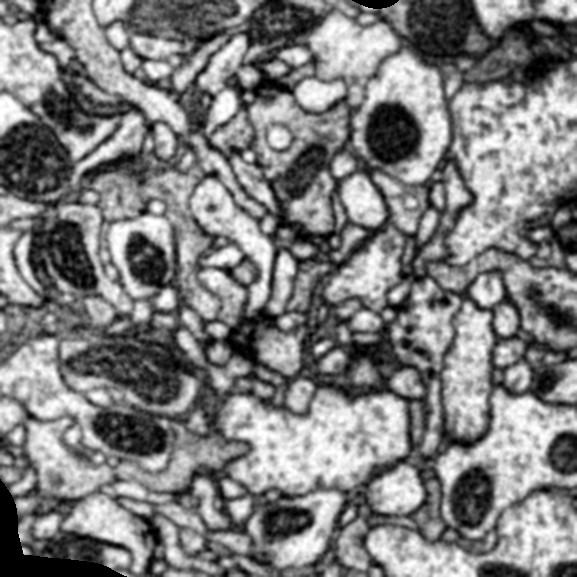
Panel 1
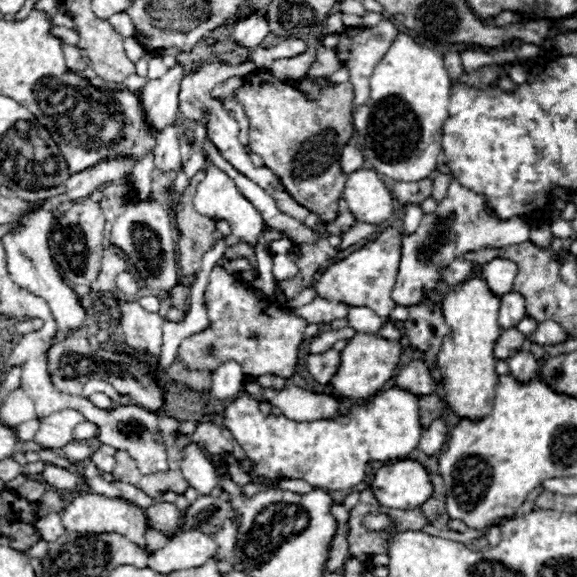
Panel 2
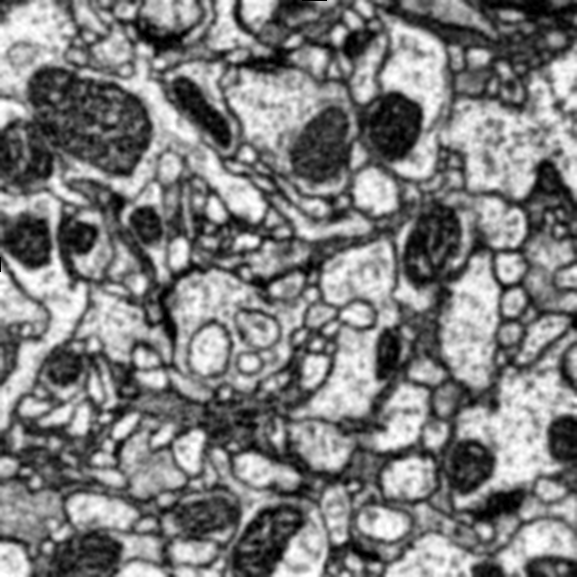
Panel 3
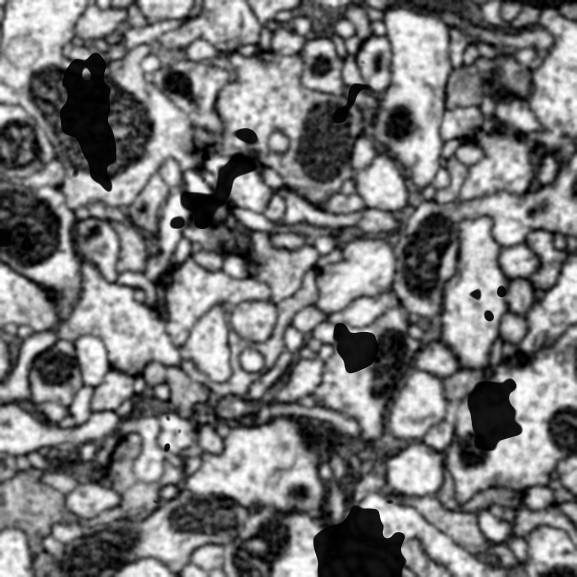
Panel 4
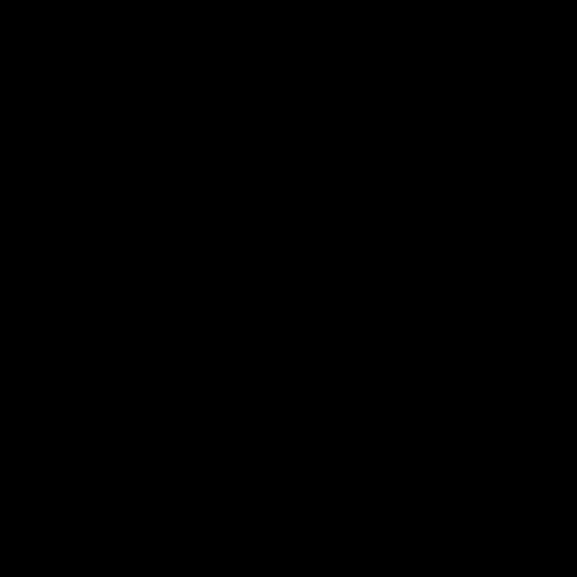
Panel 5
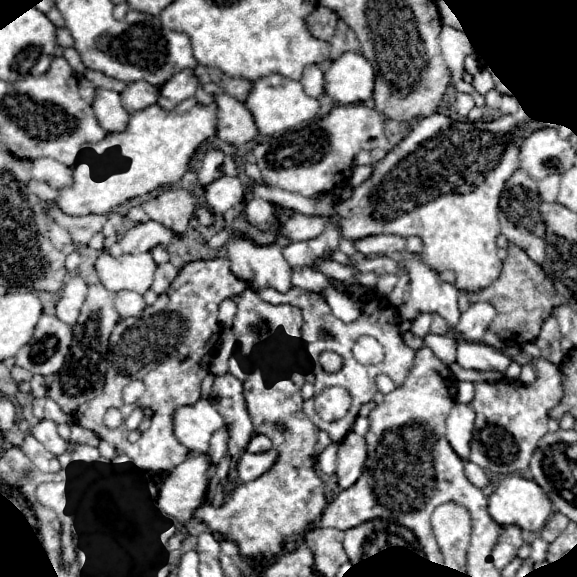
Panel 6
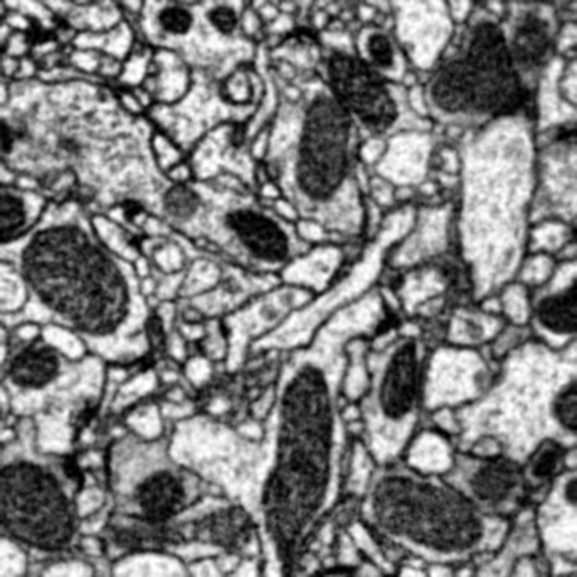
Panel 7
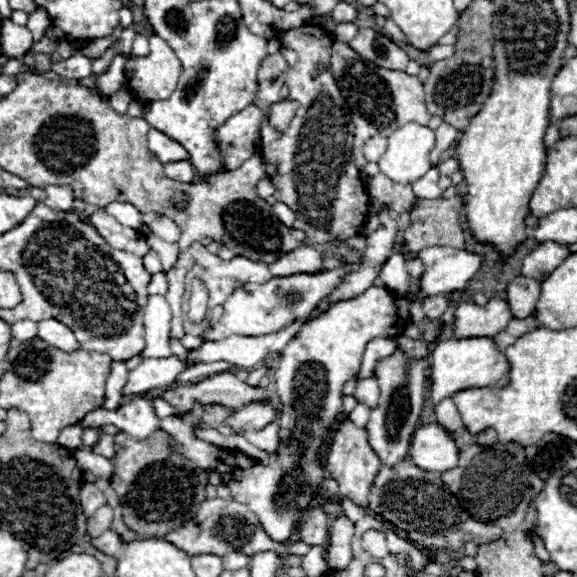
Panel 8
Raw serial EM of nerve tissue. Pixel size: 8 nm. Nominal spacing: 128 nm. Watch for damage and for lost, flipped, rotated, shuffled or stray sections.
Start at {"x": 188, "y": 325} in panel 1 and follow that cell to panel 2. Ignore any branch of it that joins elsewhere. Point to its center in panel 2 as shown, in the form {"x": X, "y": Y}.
{"x": 180, "y": 297}

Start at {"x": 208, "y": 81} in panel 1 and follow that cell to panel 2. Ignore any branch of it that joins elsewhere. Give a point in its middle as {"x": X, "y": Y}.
{"x": 249, "y": 33}

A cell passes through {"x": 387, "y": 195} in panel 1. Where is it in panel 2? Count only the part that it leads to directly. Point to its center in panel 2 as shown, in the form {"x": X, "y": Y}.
{"x": 407, "y": 193}

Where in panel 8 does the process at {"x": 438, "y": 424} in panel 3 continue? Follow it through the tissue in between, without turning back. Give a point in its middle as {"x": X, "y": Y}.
{"x": 446, "y": 412}

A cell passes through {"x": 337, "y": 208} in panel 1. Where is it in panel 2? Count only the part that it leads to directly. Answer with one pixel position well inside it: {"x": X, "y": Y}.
{"x": 345, "y": 221}

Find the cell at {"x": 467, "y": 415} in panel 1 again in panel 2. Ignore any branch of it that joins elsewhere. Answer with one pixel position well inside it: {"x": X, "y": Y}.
{"x": 467, "y": 365}

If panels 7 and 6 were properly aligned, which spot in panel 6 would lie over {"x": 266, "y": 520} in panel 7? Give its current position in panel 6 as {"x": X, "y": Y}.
{"x": 491, "y": 174}

